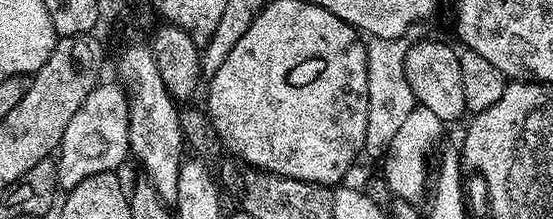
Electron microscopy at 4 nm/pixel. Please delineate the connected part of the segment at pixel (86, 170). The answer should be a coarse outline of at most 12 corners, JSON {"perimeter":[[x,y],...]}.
{"perimeter":[[101,82],[58,148],[65,192],[129,158],[128,96]]}

